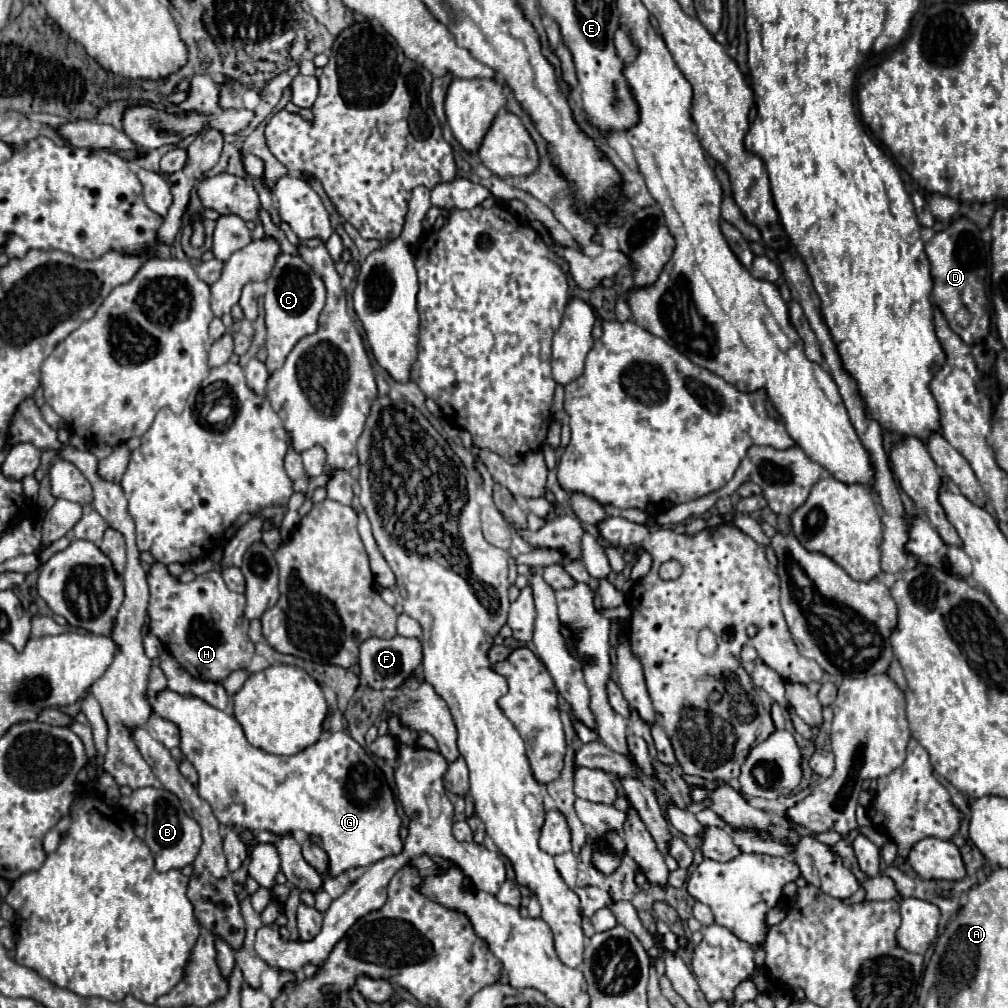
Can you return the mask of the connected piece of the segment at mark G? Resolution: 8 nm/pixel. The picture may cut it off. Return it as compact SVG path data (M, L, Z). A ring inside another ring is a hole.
M162 689L154 697L148 697L148 703L154 715L176 723L180 729L180 749L200 775L198 793L210 803L220 823L254 831L266 829L280 835L292 831L318 835L330 859L330 873L326 877L336 877L342 871L358 865L368 867L388 855L402 851L400 819L396 815L392 791L382 771L372 765L368 753L348 733L336 731L328 739L320 737L312 747L306 747L296 755L272 755L252 747L246 741L240 723L232 715L208 705L196 695L180 695L170 689Z

